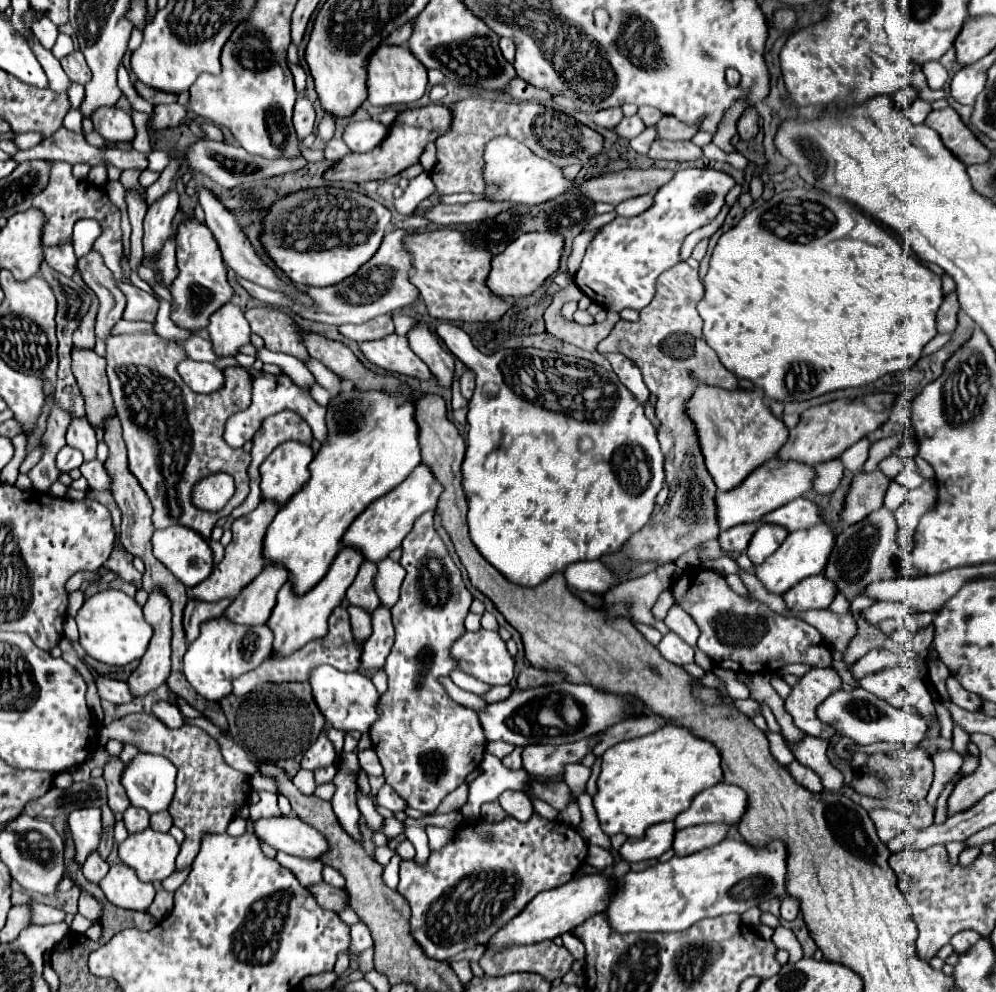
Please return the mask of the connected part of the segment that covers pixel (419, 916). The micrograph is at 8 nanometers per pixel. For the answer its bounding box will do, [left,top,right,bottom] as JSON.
[397,813,585,961]

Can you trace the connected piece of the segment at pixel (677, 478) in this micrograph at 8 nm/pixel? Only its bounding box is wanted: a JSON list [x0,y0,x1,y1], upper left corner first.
[597,263,737,565]

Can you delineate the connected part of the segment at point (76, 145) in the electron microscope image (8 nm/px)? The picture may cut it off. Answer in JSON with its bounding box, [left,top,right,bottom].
[13,127,147,169]

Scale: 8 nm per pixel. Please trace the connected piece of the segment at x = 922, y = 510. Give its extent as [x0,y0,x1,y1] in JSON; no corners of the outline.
[895,481,937,549]

